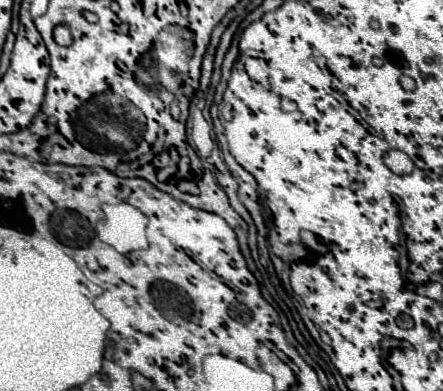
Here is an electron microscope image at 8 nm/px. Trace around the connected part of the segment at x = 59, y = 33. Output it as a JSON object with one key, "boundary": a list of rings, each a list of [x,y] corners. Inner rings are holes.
{"boundary":[[[57,26],[57,28],[53,30],[53,38],[55,38],[55,42],[61,44],[61,46],[69,46],[69,44],[73,42],[71,32],[69,32],[67,26]]]}

